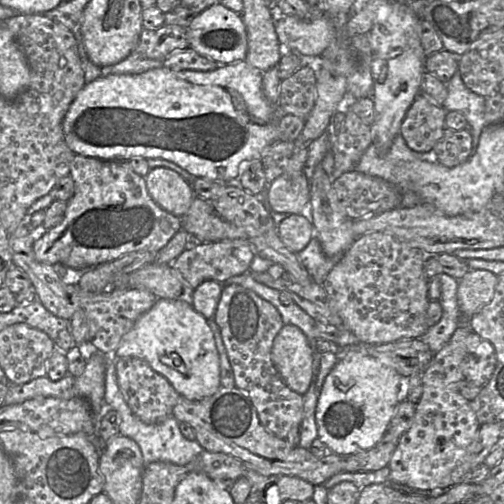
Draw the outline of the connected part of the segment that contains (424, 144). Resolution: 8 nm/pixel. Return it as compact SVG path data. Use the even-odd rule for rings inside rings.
M421 92L416 96L400 128L409 148L417 152L430 152L446 127L448 111L429 98Z

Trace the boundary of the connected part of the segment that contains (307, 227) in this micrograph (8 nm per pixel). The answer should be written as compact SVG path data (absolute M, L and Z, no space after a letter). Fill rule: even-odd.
M292 214L278 225L278 234L283 243L297 254L313 239L314 227L302 214Z

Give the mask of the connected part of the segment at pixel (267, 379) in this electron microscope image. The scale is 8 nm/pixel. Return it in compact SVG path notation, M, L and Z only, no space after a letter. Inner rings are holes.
M238 284L223 285L222 294L213 317L220 328L221 337L235 377L235 387L242 390L254 404L261 424L278 438L286 439L294 426L300 426L304 416L303 396L290 389L281 378L272 360L272 346L284 323L277 308L254 291Z

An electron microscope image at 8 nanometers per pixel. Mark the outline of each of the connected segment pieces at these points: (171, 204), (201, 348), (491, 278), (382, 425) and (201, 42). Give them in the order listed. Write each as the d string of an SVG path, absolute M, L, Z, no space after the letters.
M166 167L150 169L145 177L150 197L165 211L182 218L189 210L194 191L177 172Z
M157 299L121 339L116 358L137 357L165 377L174 389L189 400L202 400L220 387L220 357L208 320L192 304L181 300Z
M469 270L458 280L458 305L463 316L472 317L488 304L497 286L497 276L487 270Z
M348 350L329 372L320 390L315 411L318 438L327 445L329 452L336 455L352 455L369 450L383 439L399 403L405 399L407 377L368 354Z
M216 3L196 15L187 27L189 47L198 54L210 58L217 64L231 64L245 61L247 33L240 14Z

